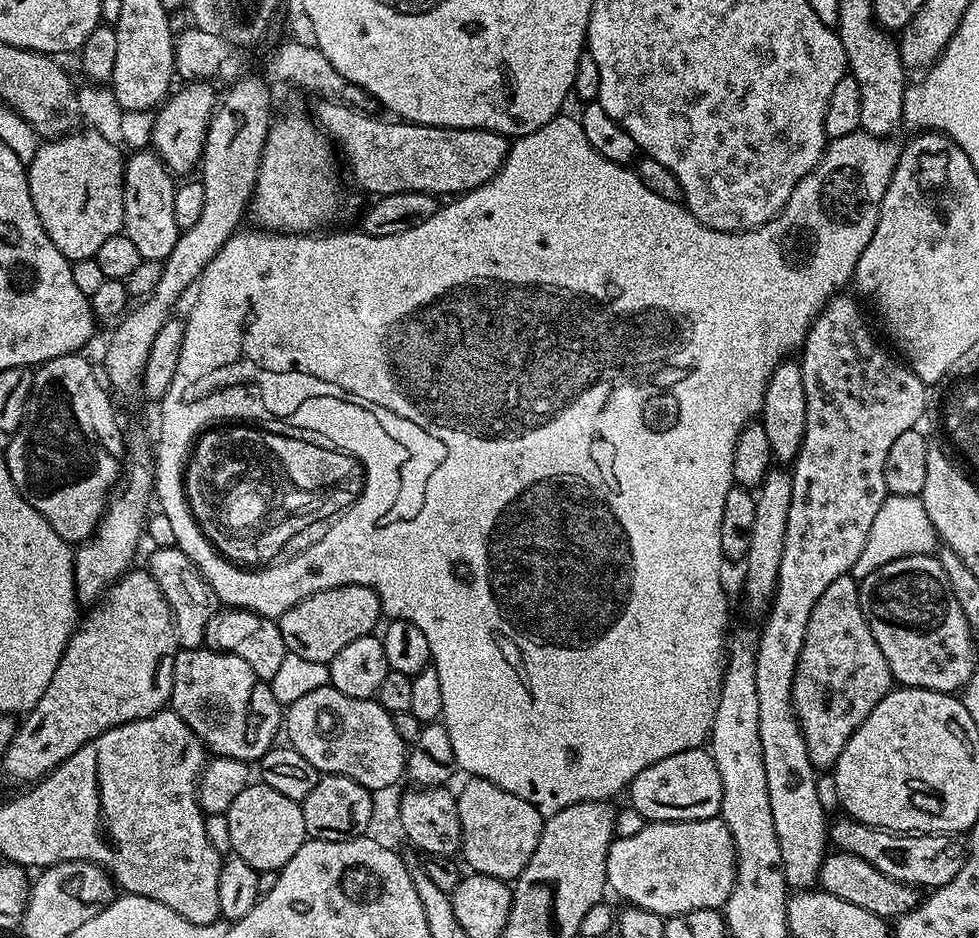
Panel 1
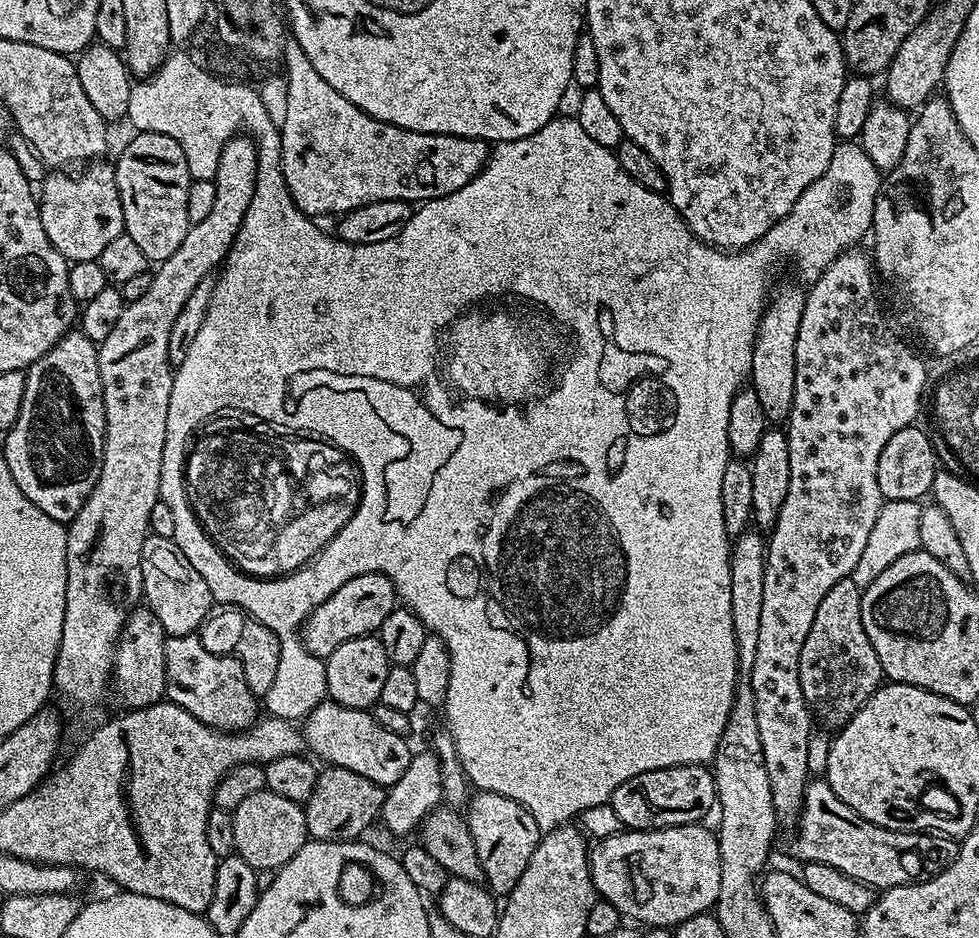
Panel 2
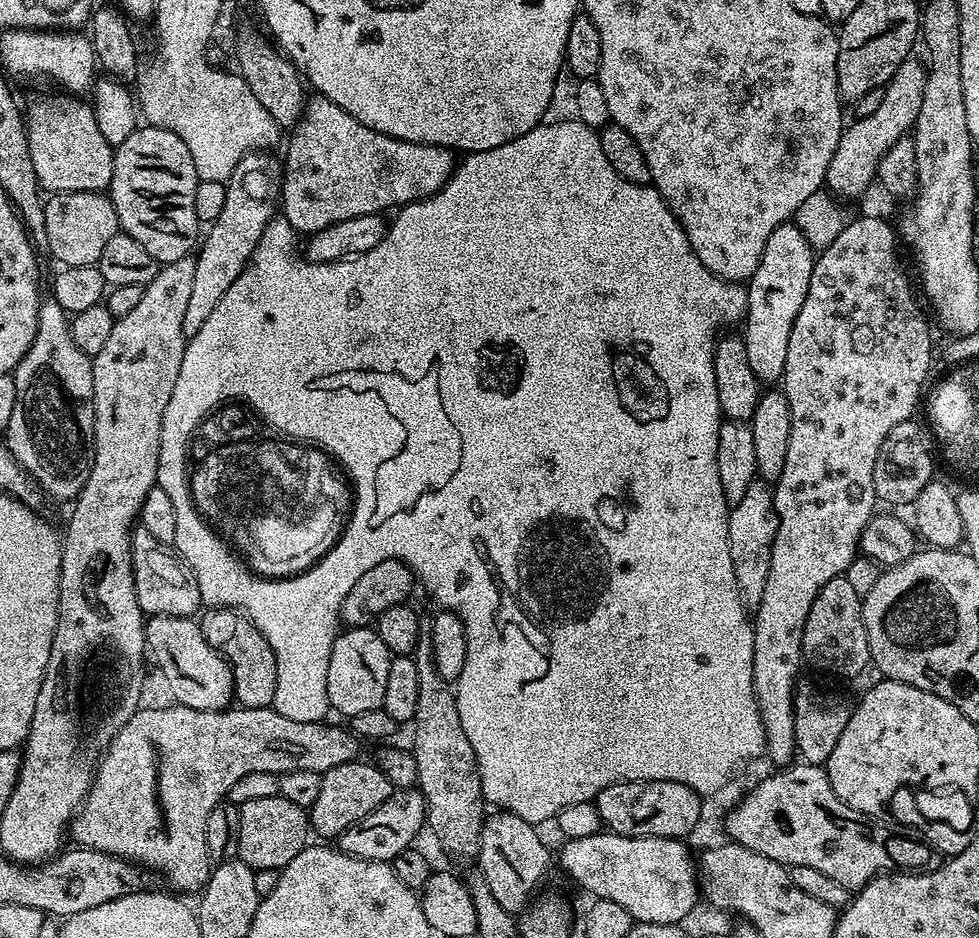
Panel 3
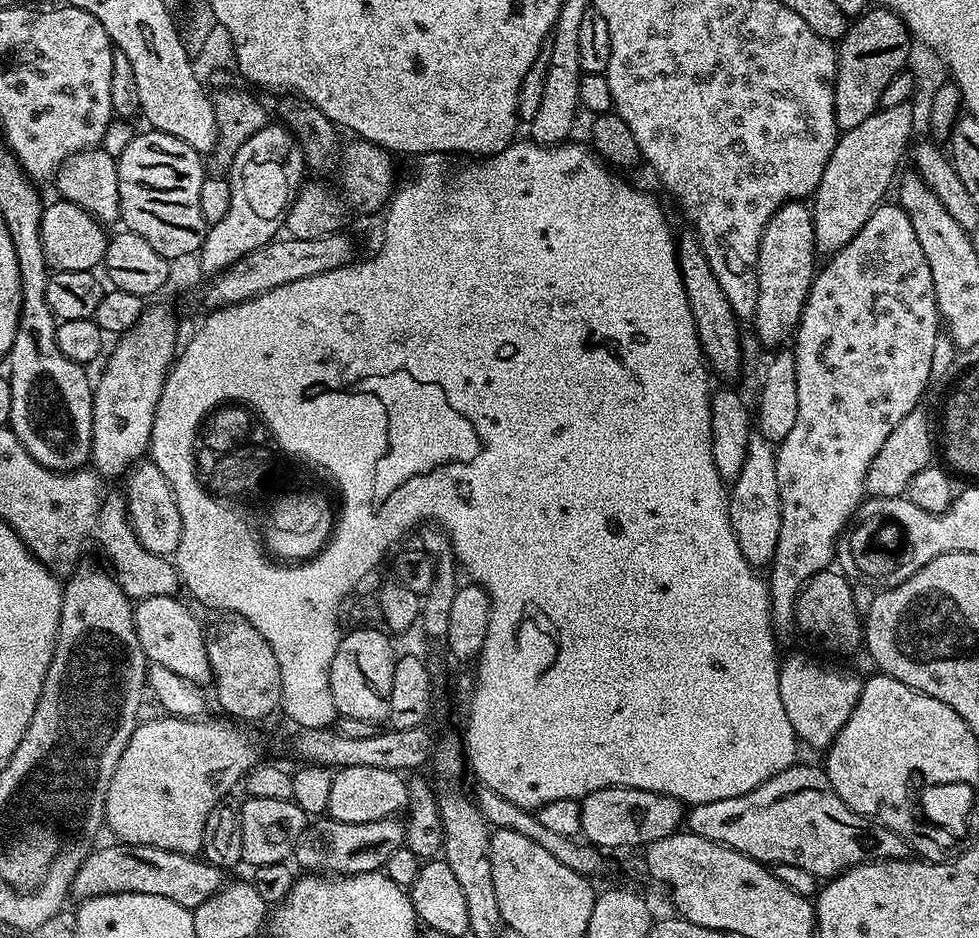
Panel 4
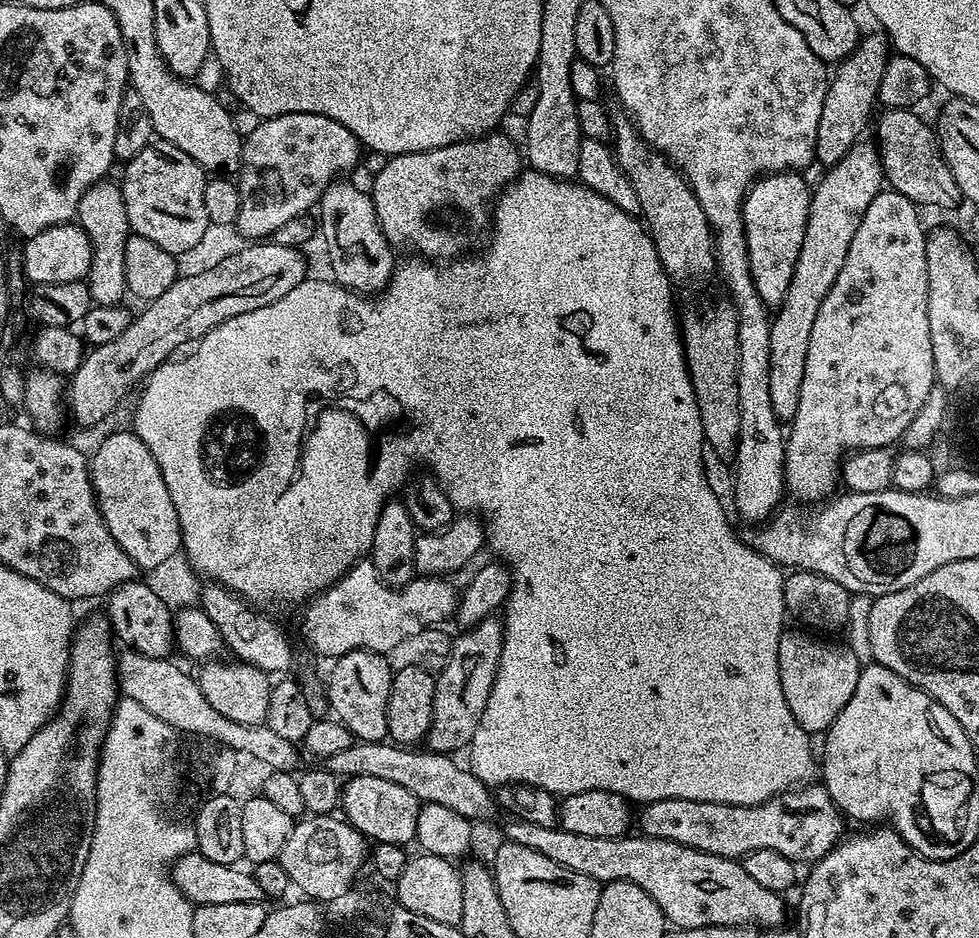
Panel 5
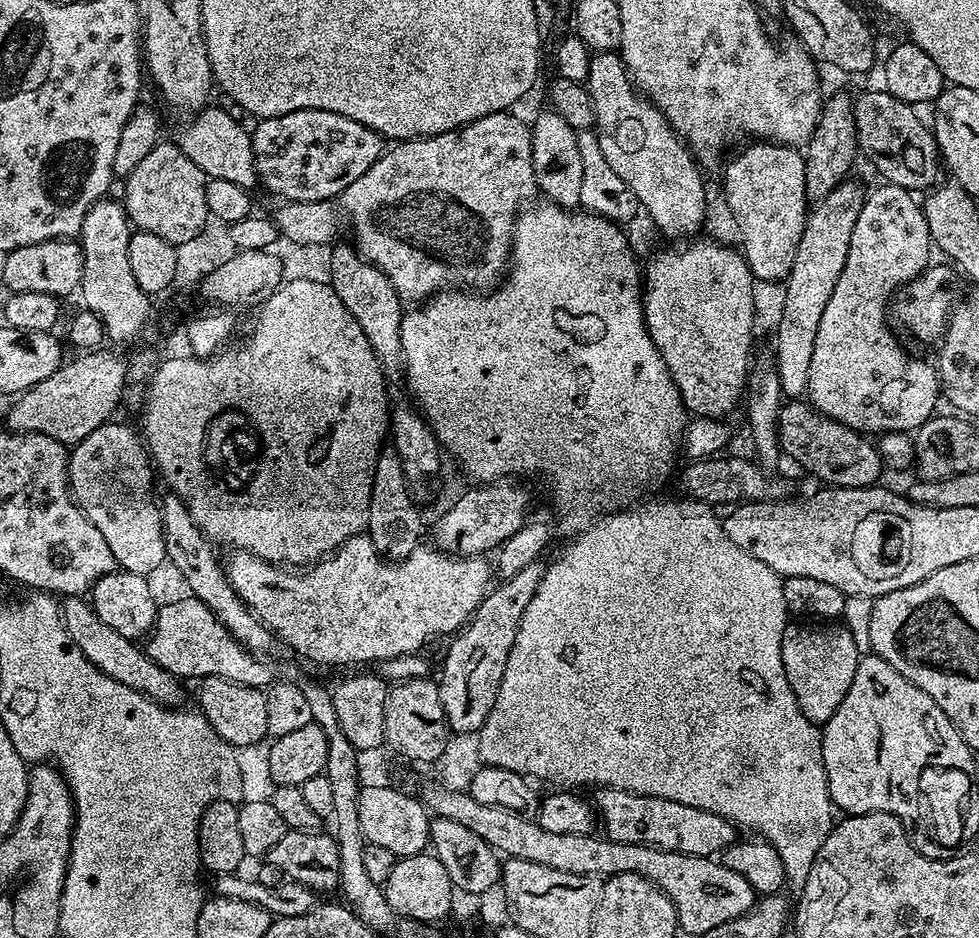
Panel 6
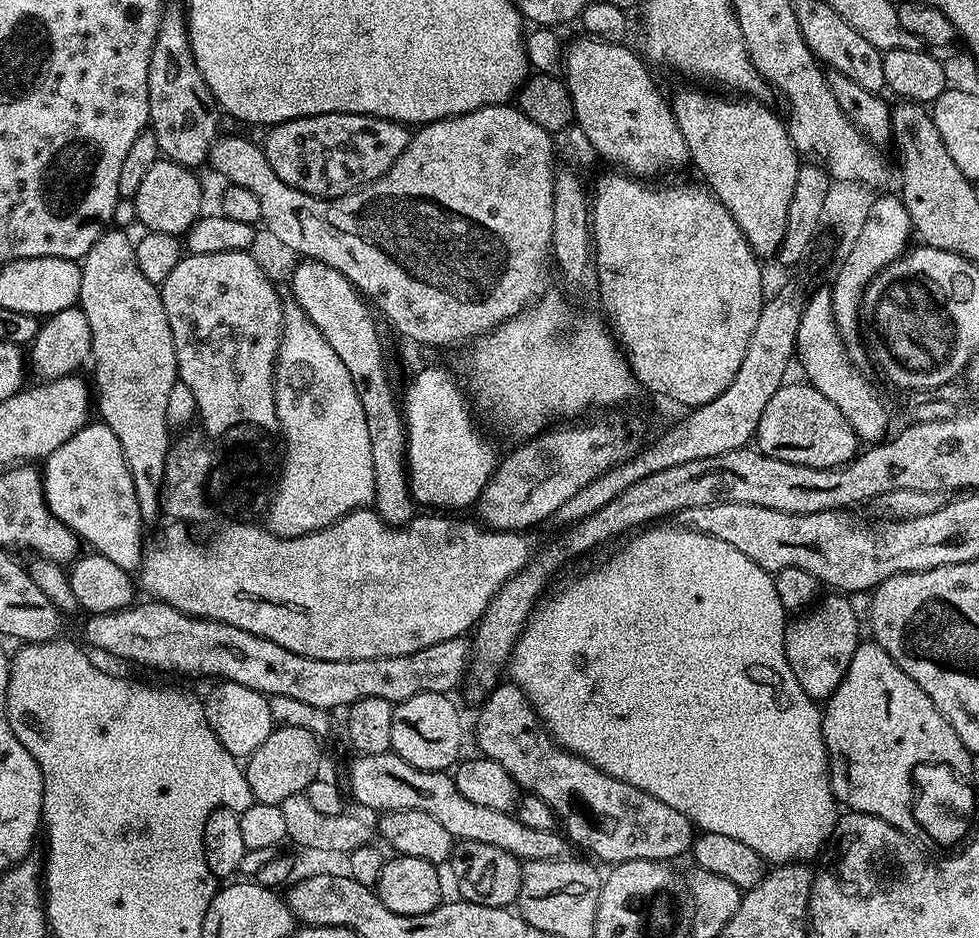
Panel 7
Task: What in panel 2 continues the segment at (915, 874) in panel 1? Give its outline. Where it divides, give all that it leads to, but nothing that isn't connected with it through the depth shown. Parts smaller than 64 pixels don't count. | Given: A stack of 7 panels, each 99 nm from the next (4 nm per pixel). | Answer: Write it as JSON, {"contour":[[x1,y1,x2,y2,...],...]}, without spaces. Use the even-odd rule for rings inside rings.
{"contour":[[824,778,813,779,804,791,804,805,796,826,792,852,800,862,826,862,826,866,834,866,842,870,842,874,850,874,850,878,858,878,858,882,869,884,874,890,914,884,917,880,942,874,960,853,960,845,953,837,927,832,895,832,862,818,834,794]]}

